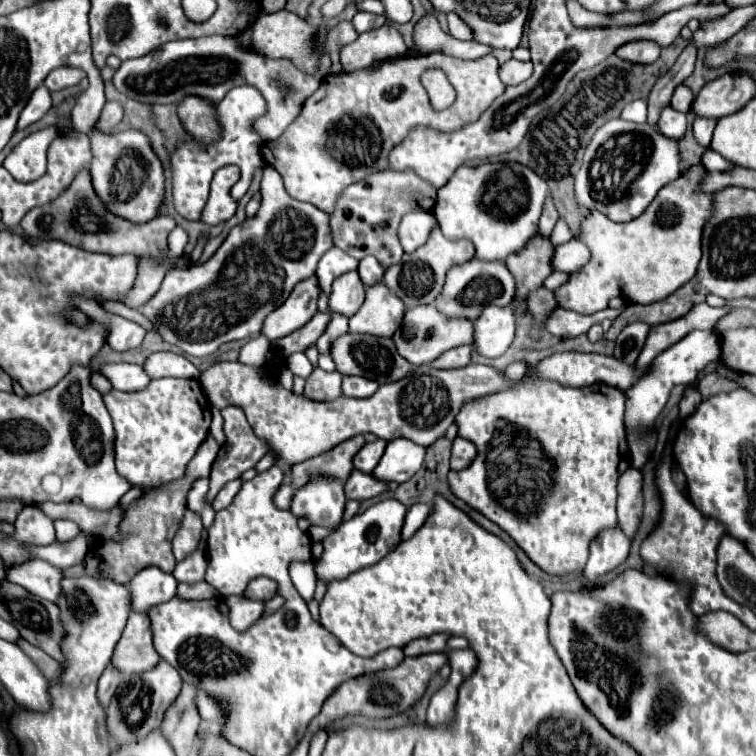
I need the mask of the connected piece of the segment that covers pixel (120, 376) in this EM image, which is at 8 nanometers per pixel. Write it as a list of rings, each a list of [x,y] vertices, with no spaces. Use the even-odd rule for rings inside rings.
[[[105,363],[99,371],[109,379],[111,387],[117,391],[137,391],[151,381],[145,375],[143,367],[133,363]]]

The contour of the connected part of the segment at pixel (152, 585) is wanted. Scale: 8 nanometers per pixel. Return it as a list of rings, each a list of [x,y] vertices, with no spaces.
[[[145,567],[129,583],[133,611],[147,613],[153,605],[165,603],[177,593],[177,579],[159,567]]]

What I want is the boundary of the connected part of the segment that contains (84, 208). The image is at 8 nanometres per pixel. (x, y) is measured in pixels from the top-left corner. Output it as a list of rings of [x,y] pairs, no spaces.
[[[79,171],[71,185],[49,205],[33,207],[23,219],[21,227],[31,239],[59,239],[79,249],[91,253],[107,253],[107,255],[157,255],[167,245],[167,235],[177,227],[171,215],[159,215],[147,223],[131,223],[115,213],[111,213],[105,203],[97,197],[89,171]]]

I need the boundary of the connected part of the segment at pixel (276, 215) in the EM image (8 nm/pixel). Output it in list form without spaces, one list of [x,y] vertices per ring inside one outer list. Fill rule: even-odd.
[[[273,167],[263,169],[261,197],[263,201],[257,215],[237,225],[207,263],[191,265],[187,269],[169,269],[161,289],[141,309],[141,313],[153,323],[161,337],[171,345],[177,345],[187,355],[207,357],[215,353],[217,347],[223,343],[251,339],[259,335],[265,317],[287,299],[295,283],[307,279],[307,275],[313,275],[317,271],[321,255],[333,247],[331,229],[327,227],[329,215],[319,211],[317,207],[311,207],[309,203],[299,203],[297,199],[291,199],[283,187],[281,175]],[[273,269],[281,269],[285,277],[273,277]]]

